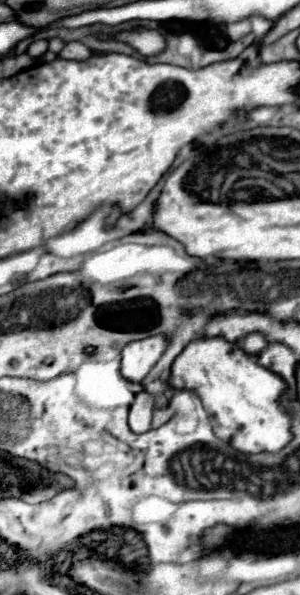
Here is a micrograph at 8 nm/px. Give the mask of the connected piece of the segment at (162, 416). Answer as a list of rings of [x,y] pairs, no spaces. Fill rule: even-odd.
[[[168,405],[164,409],[156,409],[154,411],[154,419],[152,419],[152,427],[156,429],[156,427],[164,425],[166,421],[170,421],[170,417],[172,417],[172,405]]]

